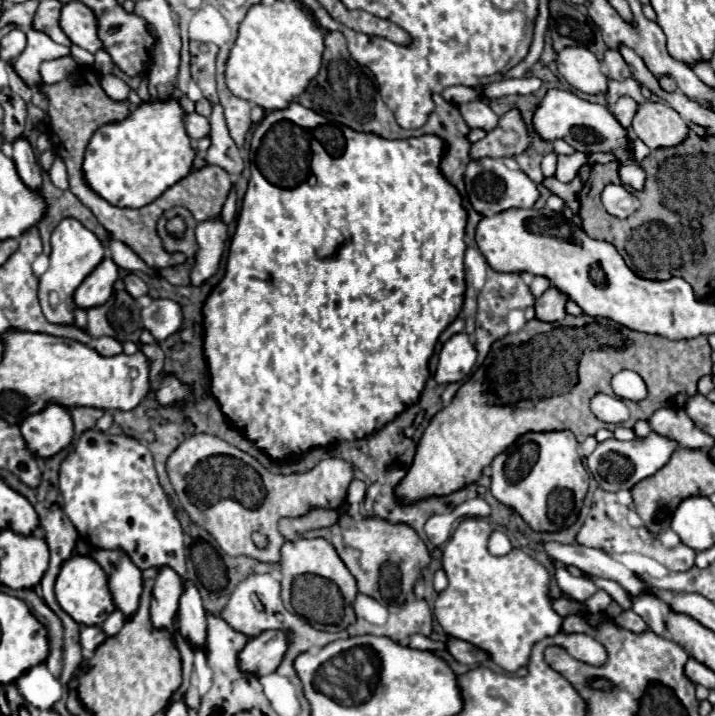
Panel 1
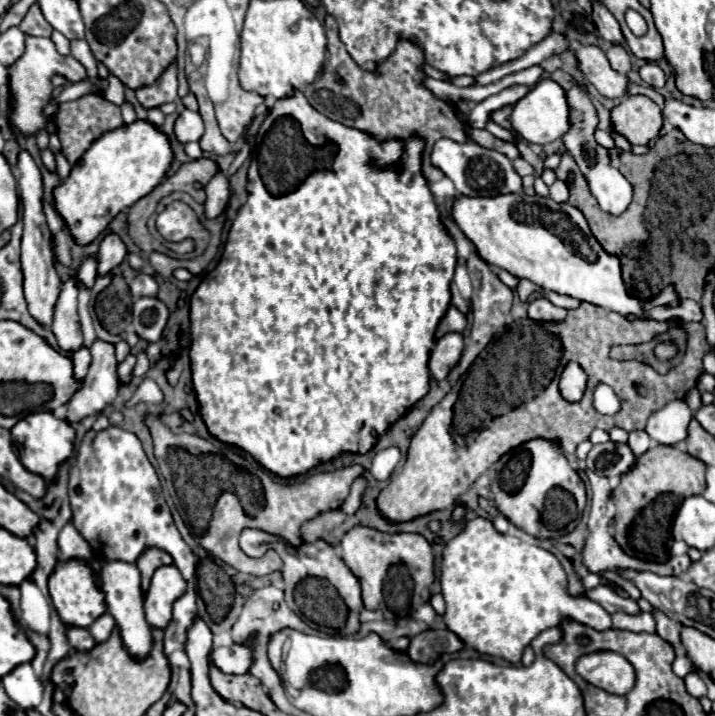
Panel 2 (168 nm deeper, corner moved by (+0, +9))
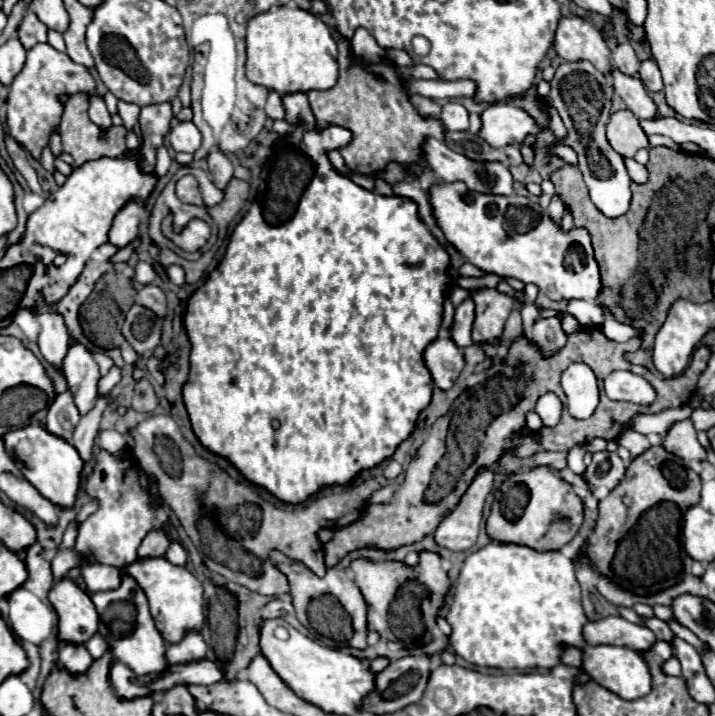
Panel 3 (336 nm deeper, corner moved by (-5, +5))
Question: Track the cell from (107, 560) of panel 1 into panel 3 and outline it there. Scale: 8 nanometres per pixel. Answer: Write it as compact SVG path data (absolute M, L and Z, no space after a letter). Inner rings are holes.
M122 573L122 583L114 591L104 591L104 593L94 593L92 601L100 613L100 617L108 617L108 625L104 625L104 635L108 637L110 651L116 661L128 665L136 675L148 675L156 673L160 669L166 669L168 663L164 661L164 639L158 633L154 619L148 609L146 595L142 587L128 575ZM110 605L132 605L132 607L110 607Z

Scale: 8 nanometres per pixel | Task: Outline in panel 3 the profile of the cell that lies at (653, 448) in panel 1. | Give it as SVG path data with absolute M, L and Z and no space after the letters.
M594 453L592 463L586 469L586 479L588 483L596 485L596 487L608 487L614 489L618 485L618 481L624 475L624 463L618 457L618 453Z

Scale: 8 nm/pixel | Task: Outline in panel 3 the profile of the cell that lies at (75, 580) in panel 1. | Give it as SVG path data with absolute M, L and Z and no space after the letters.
M70 577L60 579L50 591L50 603L58 613L58 637L68 643L86 643L98 631L98 611L86 591Z

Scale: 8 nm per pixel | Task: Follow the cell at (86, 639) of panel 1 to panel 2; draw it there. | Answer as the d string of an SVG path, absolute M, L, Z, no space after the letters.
M69 627L67 629L67 641L75 651L91 651L95 647L95 641L89 635L89 631L79 629L79 627Z

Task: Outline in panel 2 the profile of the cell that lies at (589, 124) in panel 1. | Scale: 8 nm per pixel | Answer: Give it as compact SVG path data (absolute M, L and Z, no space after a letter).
M541 79L523 99L519 99L513 105L509 121L511 121L513 131L529 143L545 145L563 137L563 133L567 133L569 129L569 105L565 101L563 87L551 79Z

